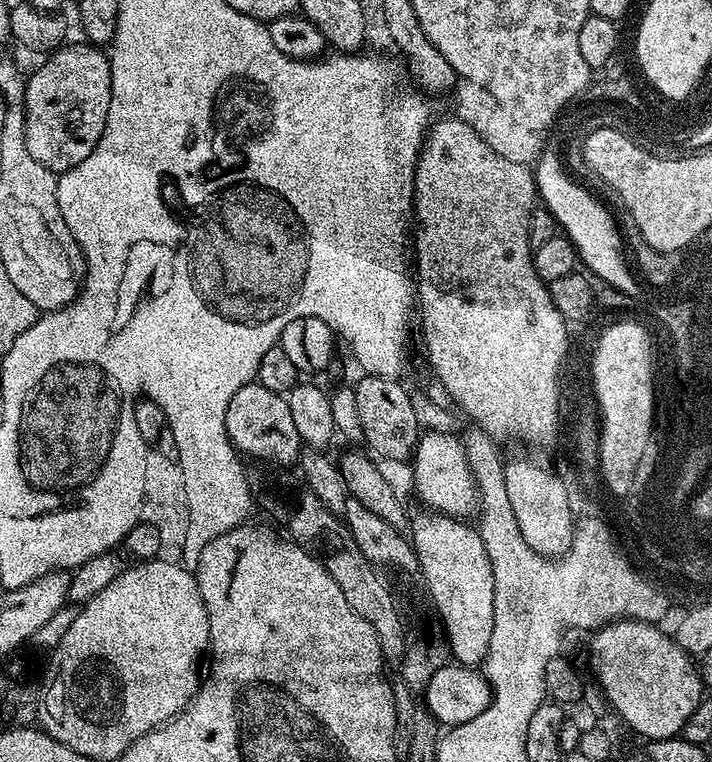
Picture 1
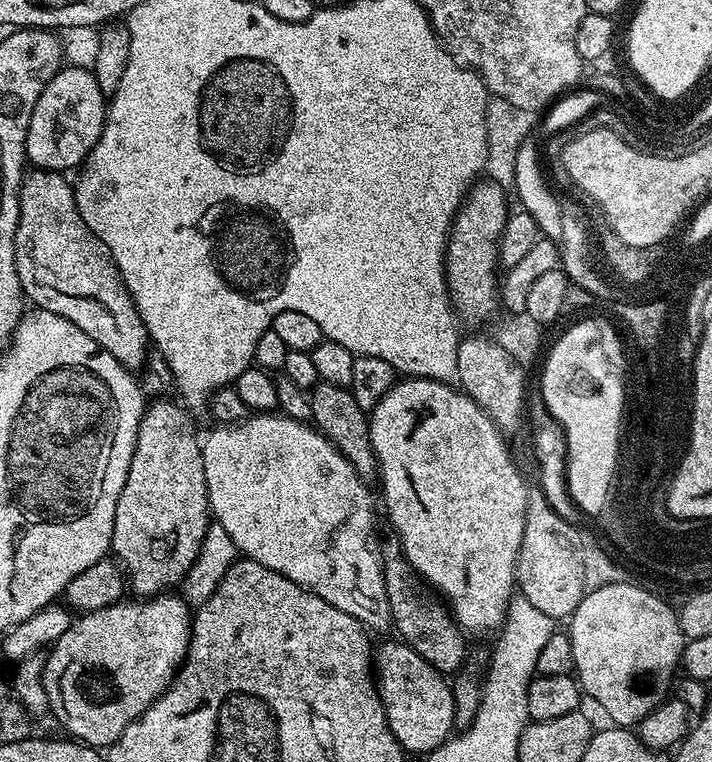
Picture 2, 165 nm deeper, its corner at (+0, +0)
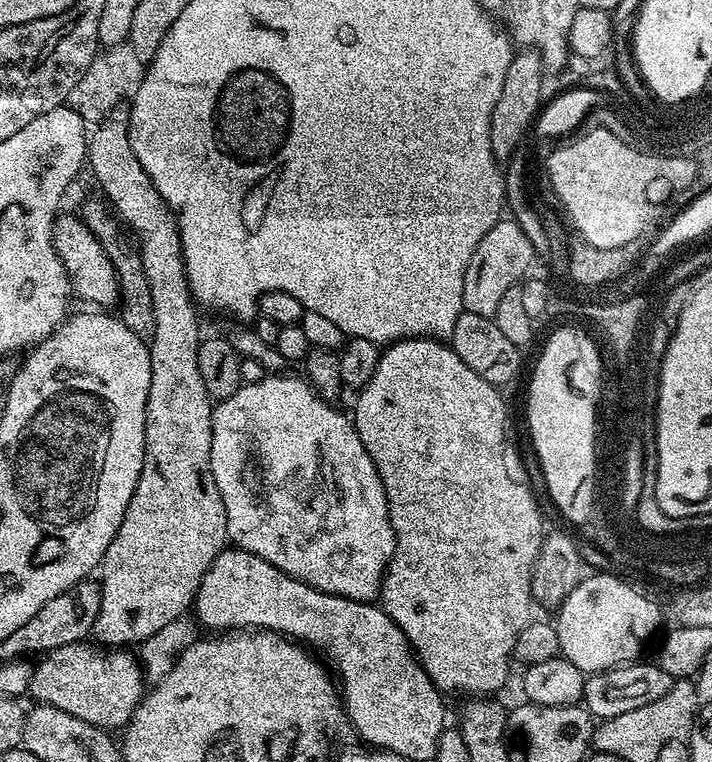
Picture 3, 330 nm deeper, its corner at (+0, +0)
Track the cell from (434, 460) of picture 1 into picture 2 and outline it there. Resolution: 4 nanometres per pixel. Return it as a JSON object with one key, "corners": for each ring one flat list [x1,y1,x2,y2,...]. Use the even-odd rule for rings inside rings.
{"corners":[[417,376,397,379,390,391,382,398,382,402,378,402,378,406,370,410,368,429,372,449,376,455,378,481,380,480,380,488,384,491,384,508,388,511,389,522,392,523,391,531,399,536,404,556,410,562,410,566,429,589,437,588,432,590,443,597,457,625,465,633,492,631,495,633,503,628,508,604,512,601,514,589,517,587,516,559,519,556,519,547,522,546,528,500,528,484,523,474,516,469,515,462,508,457,508,444,504,441,507,440,505,433,501,432,495,422,459,387]]}

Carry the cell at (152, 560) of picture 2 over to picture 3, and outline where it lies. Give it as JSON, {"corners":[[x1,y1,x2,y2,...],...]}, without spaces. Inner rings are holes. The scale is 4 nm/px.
{"corners":[[121,102,102,117,98,126,91,129,86,157,87,171,92,171,97,186,104,191,103,199,136,235,135,243,138,245,146,282,150,282,150,302,154,306,154,334,148,344,150,390,144,407,144,455,140,458,140,477,138,486,134,486,130,506,126,506,122,526,118,526,118,534,114,534,114,542,110,542,104,555,100,578,98,576,101,610,91,635,96,638,97,645,108,650,124,650,129,647,127,644,140,646,152,634,157,634,162,626,183,617,193,607,196,591,200,588,206,570,210,570,214,558,218,558,218,554,229,543,226,506,222,506,222,494,218,494,210,466,214,401,208,396,198,370,202,333,196,321,198,308,188,288,188,275,184,269,180,228,176,225,176,216,142,170,142,164,138,158,134,158,128,129,129,111,129,105]]}

